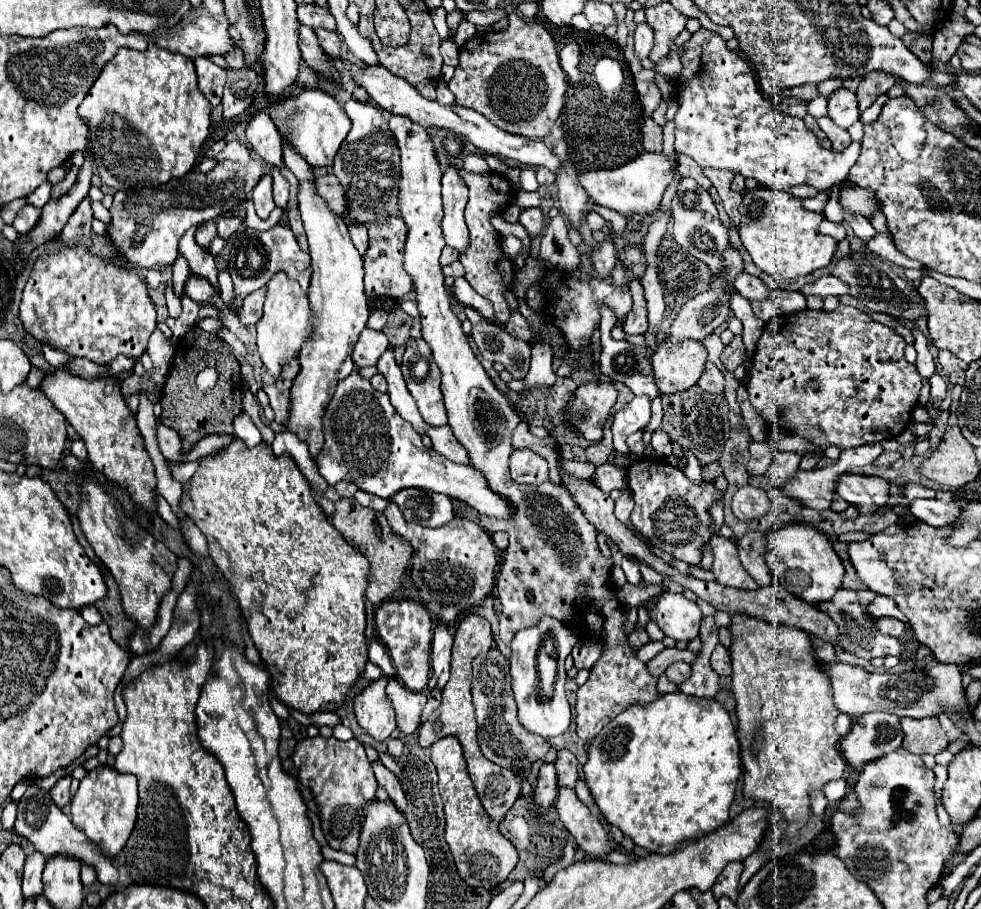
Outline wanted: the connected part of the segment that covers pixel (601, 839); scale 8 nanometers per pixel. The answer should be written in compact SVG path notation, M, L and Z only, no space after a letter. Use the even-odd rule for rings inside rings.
M558 784L558 794L554 802L558 816L566 830L576 838L578 846L588 856L604 856L612 852L612 842L602 828L600 820L590 814L588 806L584 806L572 788Z

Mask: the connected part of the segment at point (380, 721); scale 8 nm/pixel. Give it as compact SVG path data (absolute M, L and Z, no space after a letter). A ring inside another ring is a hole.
M384 678L374 680L354 698L354 712L358 724L378 742L388 740L396 728L394 706L386 696L386 684L388 680Z

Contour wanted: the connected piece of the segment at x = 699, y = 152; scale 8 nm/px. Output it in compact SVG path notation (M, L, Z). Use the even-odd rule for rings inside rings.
M700 28L692 34L686 48L686 54L682 54L678 114L674 118L678 154L694 158L702 168L732 170L774 190L808 184L818 192L830 192L834 184L848 178L848 170L860 154L861 142L852 141L842 154L824 150L800 118L780 114L758 92L752 68L726 48L720 34Z

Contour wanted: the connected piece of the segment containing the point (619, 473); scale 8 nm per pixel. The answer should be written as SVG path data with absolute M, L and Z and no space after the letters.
M602 464L596 468L596 486L606 494L612 490L628 490L626 472L612 464Z

